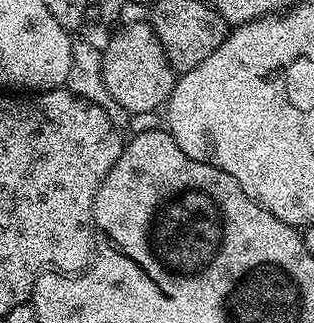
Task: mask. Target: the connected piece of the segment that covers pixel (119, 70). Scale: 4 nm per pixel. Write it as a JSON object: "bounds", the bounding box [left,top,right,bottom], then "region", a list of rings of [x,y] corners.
{"bounds":[101,20,176,114],"region":[[[145,20],[126,24],[101,49],[104,86],[124,110],[131,114],[157,113],[169,101],[176,83],[176,73],[166,61],[160,38]]]}

